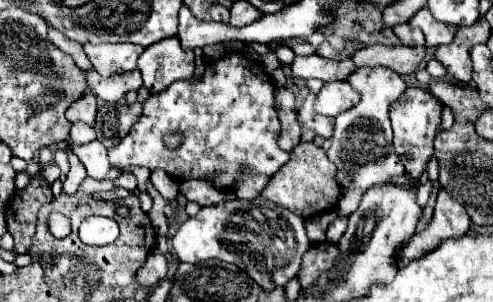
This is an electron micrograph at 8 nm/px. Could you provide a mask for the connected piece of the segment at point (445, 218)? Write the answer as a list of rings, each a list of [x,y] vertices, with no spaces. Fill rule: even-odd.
[[[441,189],[437,195],[437,205],[431,223],[421,233],[415,233],[401,247],[397,255],[397,267],[407,265],[411,259],[419,259],[431,253],[445,239],[463,237],[469,231],[469,227],[471,227],[471,217],[467,215],[465,207],[459,205],[445,189]]]

